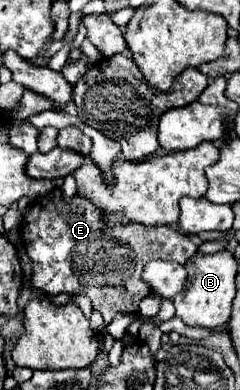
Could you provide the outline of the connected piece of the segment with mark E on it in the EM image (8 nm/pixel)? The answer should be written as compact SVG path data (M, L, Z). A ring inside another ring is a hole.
M53 188L49 194L37 198L29 212L23 218L19 228L23 246L27 256L33 262L33 286L47 296L57 294L83 294L91 298L95 310L103 314L103 320L109 324L115 314L137 314L139 302L151 294L149 286L141 282L141 272L147 262L151 260L173 260L185 262L189 256L197 252L197 246L185 236L173 230L171 226L143 226L139 222L129 222L125 226L107 226L103 220L103 210L97 208L93 202L81 196L73 196L71 200L63 198L61 188Z

